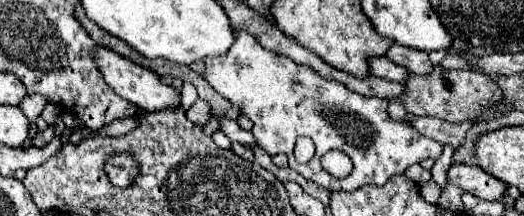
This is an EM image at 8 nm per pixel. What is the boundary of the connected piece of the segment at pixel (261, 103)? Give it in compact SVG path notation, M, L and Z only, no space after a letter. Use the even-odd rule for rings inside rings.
M238 31L236 41L226 55L208 57L204 59L204 63L204 79L222 97L238 105L242 109L242 115L246 115L254 123L252 135L256 143L268 155L284 153L288 157L290 169L298 171L306 179L312 179L314 183L330 191L358 189L366 183L384 185L392 175L404 173L406 167L426 157L438 159L442 153L440 143L420 135L418 131L414 131L412 135L408 129L404 129L410 127L408 123L392 121L386 113L386 99L368 99L346 89L342 83L334 79L318 77L312 69L296 65L292 59L264 49L248 33ZM348 127L356 127L354 133L348 135ZM300 135L310 137L316 145L316 155L306 165L300 165L292 153L294 143ZM330 149L338 149L352 159L354 169L348 177L336 179L320 165L322 155L326 155Z

